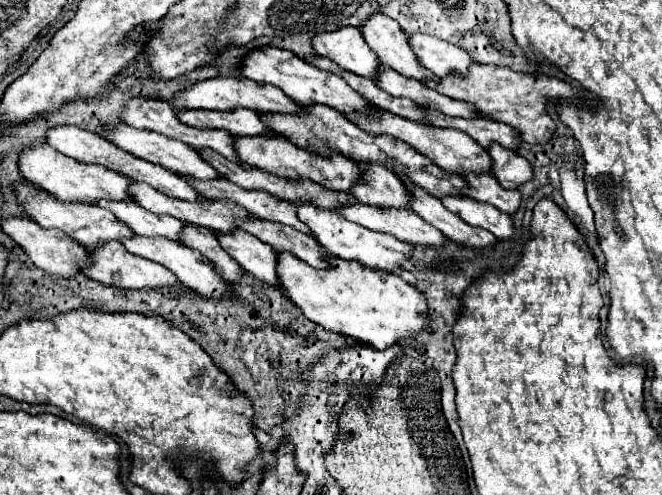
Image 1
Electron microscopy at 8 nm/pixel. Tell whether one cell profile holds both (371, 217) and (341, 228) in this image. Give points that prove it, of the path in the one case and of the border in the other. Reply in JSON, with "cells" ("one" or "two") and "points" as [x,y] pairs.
{"cells":"two","points":[[336,210],[348,221],[363,225],[366,229],[392,236]]}

